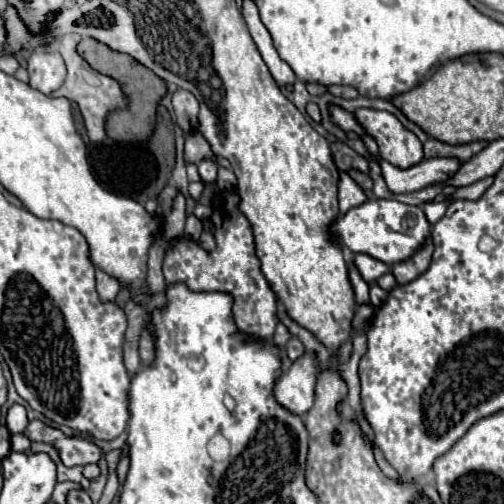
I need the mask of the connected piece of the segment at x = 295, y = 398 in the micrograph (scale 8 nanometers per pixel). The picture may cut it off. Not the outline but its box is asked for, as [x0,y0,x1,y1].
[275,352,317,414]

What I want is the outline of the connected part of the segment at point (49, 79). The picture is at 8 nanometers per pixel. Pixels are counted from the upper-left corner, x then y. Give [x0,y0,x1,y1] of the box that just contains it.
[27,52,67,94]

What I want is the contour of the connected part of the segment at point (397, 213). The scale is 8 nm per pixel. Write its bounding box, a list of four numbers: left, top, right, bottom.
[329,200,431,264]

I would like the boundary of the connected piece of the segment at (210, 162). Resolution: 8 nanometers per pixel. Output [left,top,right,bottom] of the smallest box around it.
[197,158,217,182]

